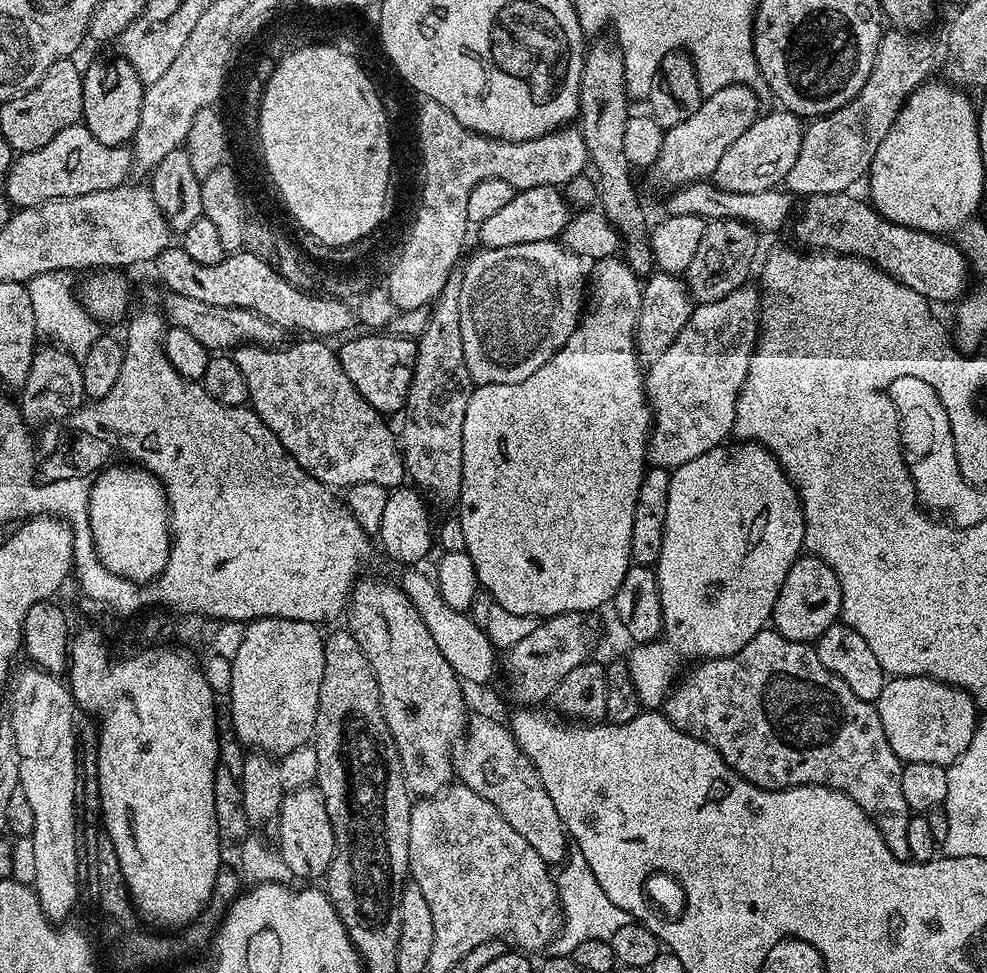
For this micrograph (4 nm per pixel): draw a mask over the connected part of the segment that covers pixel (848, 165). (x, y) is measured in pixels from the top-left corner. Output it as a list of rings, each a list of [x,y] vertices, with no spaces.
[[[904,30],[885,31],[878,46],[878,54],[874,58],[874,66],[870,70],[870,78],[862,86],[862,90],[858,90],[849,104],[843,104],[826,116],[815,117],[805,127],[794,166],[790,166],[783,178],[789,193],[807,198],[848,192],[851,184],[867,173],[874,154],[900,112],[901,105],[911,92],[915,92],[929,79],[932,56],[926,50],[930,44],[918,35],[920,34],[909,34]]]

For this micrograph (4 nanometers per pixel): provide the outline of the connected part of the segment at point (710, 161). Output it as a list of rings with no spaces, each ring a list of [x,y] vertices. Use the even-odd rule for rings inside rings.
[[[743,84],[726,86],[713,96],[701,99],[698,110],[694,110],[694,114],[690,114],[686,122],[678,122],[678,126],[667,129],[663,133],[660,153],[650,165],[653,178],[662,187],[668,188],[667,190],[675,190],[684,187],[685,184],[695,184],[711,177],[712,171],[718,166],[718,161],[722,159],[722,154],[726,154],[726,150],[730,150],[730,146],[738,142],[738,138],[742,138],[742,134],[756,120],[758,115],[756,100],[748,92],[751,91]]]

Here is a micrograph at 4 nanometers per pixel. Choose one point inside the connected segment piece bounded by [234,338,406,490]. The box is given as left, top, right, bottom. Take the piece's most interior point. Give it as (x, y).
(301, 393)

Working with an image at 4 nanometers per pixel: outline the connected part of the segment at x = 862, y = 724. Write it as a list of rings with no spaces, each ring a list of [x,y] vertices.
[[[765,630],[754,634],[742,650],[738,650],[729,656],[718,656],[715,660],[706,660],[695,665],[696,668],[688,677],[681,679],[664,697],[662,705],[663,716],[678,730],[682,730],[687,736],[693,736],[696,740],[706,742],[716,751],[721,758],[737,772],[744,780],[748,780],[759,788],[779,790],[781,788],[799,788],[801,786],[823,786],[833,788],[844,796],[851,798],[856,805],[872,820],[872,825],[882,834],[882,842],[886,842],[886,850],[894,858],[907,861],[910,857],[910,846],[906,839],[906,826],[910,826],[913,813],[906,806],[906,797],[902,794],[902,770],[904,764],[894,754],[890,742],[886,742],[886,730],[882,730],[882,718],[878,718],[878,710],[875,703],[870,700],[858,698],[842,678],[838,678],[826,666],[822,666],[822,658],[818,658],[815,647],[811,643],[802,640],[787,640],[782,638],[775,630]]]

